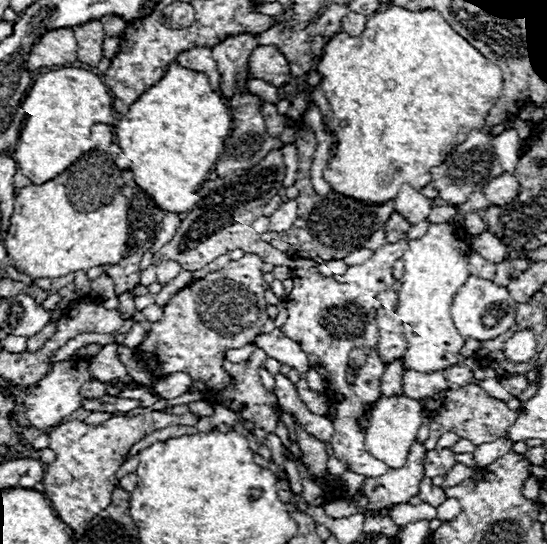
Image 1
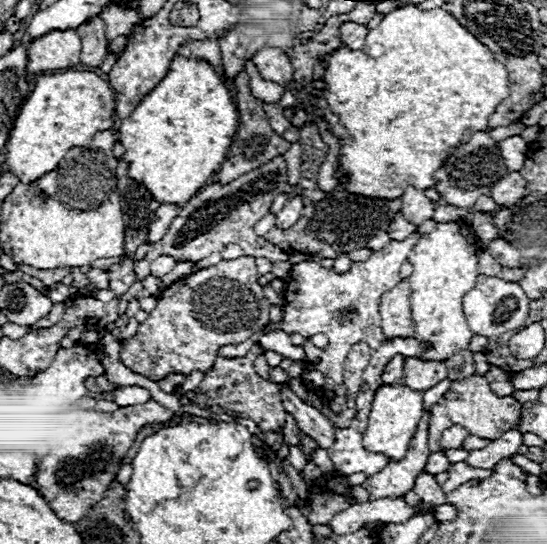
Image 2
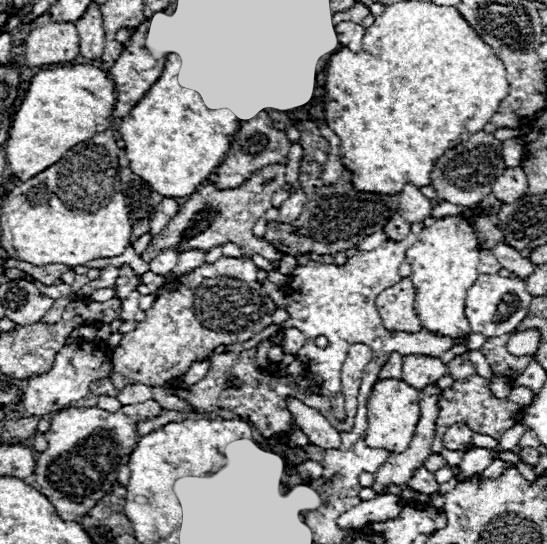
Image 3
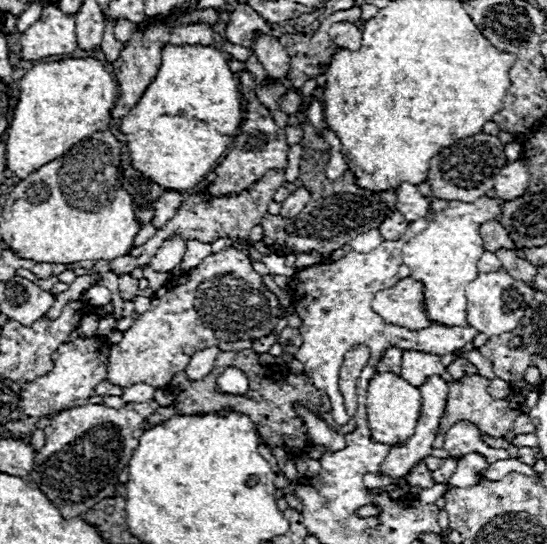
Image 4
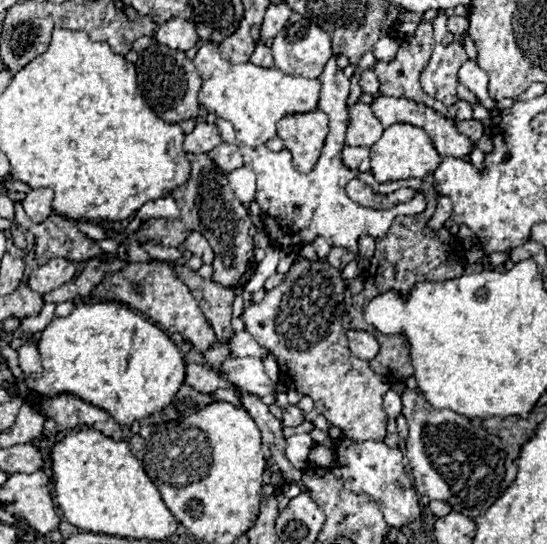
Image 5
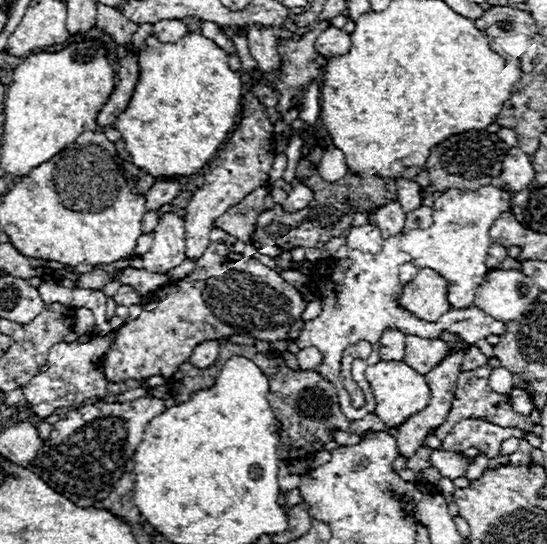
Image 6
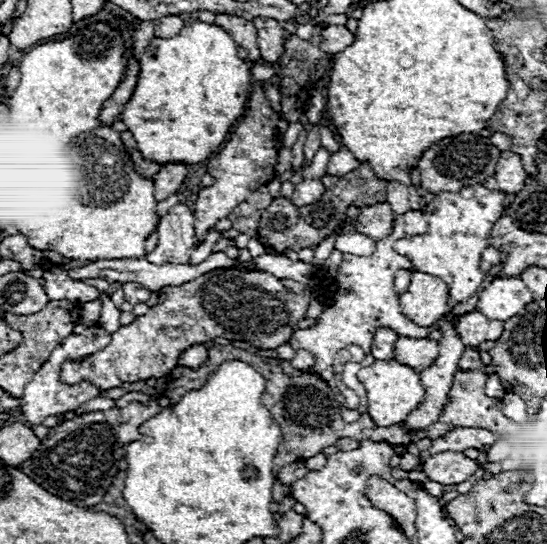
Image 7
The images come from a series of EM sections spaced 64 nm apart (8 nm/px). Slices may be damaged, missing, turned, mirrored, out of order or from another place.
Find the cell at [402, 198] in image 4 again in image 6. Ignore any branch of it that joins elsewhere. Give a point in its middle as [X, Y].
[408, 192]

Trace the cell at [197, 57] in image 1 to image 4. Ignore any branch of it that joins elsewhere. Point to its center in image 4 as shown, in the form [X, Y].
[198, 34]

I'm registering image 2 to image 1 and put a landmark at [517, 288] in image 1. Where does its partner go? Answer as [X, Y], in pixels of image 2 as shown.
[524, 286]

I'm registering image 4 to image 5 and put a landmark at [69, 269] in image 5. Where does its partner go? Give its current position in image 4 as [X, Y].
[277, 68]

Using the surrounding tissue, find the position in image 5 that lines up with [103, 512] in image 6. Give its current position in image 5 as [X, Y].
[518, 448]

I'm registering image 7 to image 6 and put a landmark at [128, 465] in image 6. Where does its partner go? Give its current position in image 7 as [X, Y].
[122, 469]

